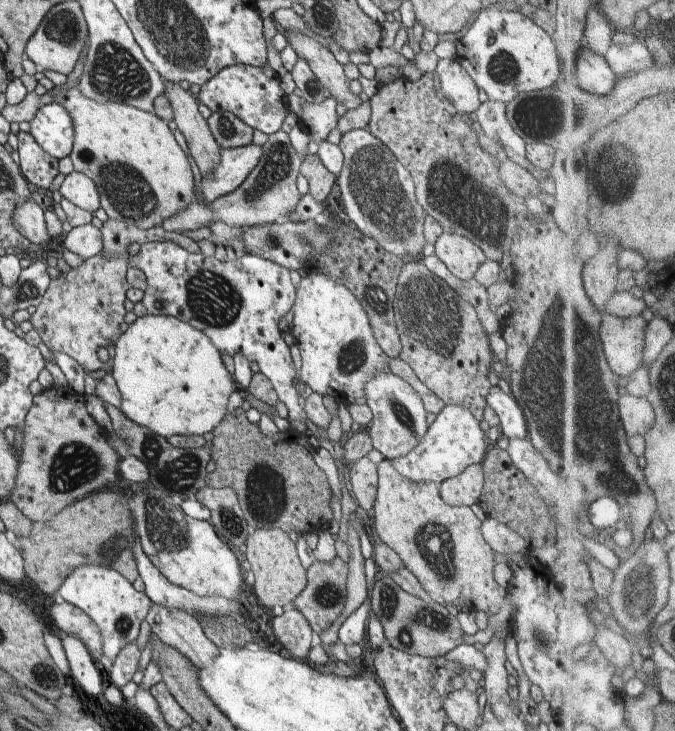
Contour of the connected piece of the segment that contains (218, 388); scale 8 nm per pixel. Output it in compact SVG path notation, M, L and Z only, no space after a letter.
M175 316L138 317L114 346L111 374L122 398L119 409L132 422L166 438L212 432L229 414L228 400L238 390L221 355L204 332Z

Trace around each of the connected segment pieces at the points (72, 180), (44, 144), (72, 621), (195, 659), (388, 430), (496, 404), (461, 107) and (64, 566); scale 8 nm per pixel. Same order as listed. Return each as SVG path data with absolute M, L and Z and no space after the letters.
M78 171L66 175L59 187L60 194L66 200L94 214L100 208L100 194L94 180Z
M57 103L41 106L30 123L34 141L50 156L60 160L72 152L74 132L69 113Z
M68 601L56 602L50 608L50 618L60 630L78 638L86 646L91 658L99 664L103 656L101 635L86 612Z
M152 603L145 618L152 633L164 643L177 648L196 668L208 664L220 650L206 636L197 618L184 610L174 610Z
M392 371L374 372L374 378L366 382L366 404L373 412L373 419L368 426L373 448L382 453L385 459L394 459L409 454L427 431L427 411L420 396L410 384L396 376Z
M491 386L486 403L498 416L502 436L527 437L527 423L523 411L511 395L504 394L498 386Z
M440 59L435 67L443 96L460 113L474 113L480 106L479 89L466 73L466 70L454 59Z
M107 488L106 490L96 491L85 496L82 500L77 500L61 510L52 518L52 520L40 523L34 521L32 532L26 538L20 538L19 551L24 560L25 574L30 578L44 594L48 594L50 598L55 592L59 592L60 586L66 580L67 576L78 566L86 566L86 564L102 564L104 566L114 568L126 580L134 582L138 578L139 572L134 560L134 544L138 537L136 520L134 514L128 506L130 498L129 492L122 494L119 490Z

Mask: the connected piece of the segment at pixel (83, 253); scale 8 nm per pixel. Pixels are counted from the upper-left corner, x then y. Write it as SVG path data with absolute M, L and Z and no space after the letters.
M92 223L73 227L64 238L64 246L80 258L92 258L103 249L101 229Z

